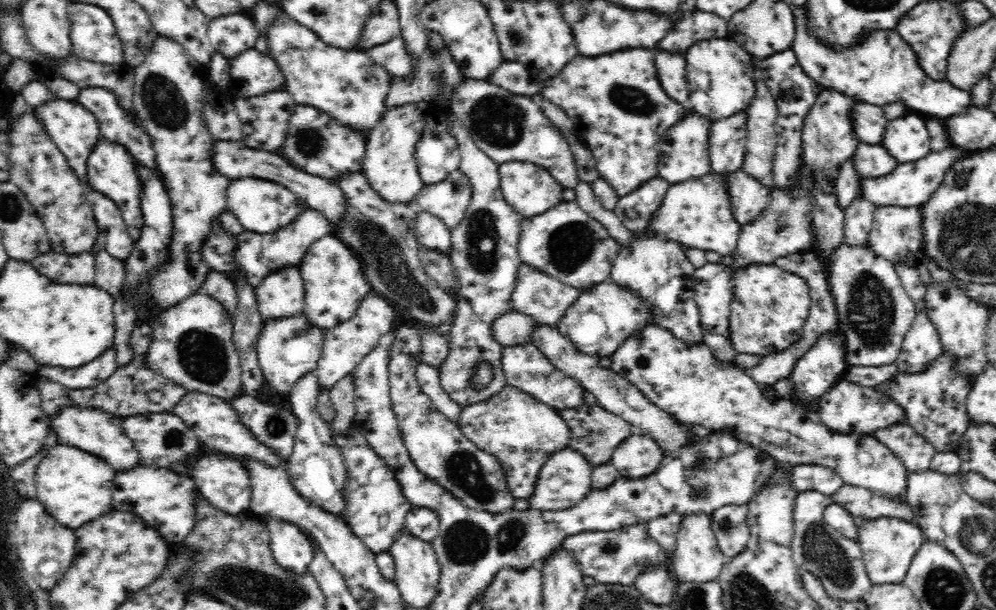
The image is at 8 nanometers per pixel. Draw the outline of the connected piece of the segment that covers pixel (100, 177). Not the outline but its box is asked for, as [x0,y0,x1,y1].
[86,137,143,241]

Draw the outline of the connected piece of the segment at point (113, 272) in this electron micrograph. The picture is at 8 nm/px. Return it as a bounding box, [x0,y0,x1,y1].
[94,251,126,296]

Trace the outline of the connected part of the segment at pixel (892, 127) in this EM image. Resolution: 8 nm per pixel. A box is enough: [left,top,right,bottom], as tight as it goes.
[880,114,931,163]

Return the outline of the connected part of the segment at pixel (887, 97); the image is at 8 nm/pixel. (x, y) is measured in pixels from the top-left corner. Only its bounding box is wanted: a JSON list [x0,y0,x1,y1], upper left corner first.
[791,5,972,120]

